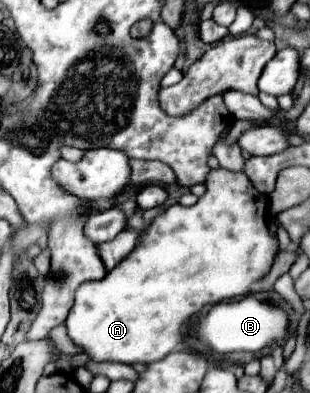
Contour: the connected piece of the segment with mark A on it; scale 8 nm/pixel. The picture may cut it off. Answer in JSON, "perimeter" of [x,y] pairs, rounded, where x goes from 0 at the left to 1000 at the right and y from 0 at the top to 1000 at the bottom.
{"perimeter":[[[726,427],[674,438],[661,473],[668,489],[629,524],[597,529],[584,519],[558,519],[500,550],[455,590],[435,636],[345,692],[332,712],[255,728],[210,830],[235,870],[268,880],[300,921],[481,926],[532,911],[590,865],[597,819],[648,794],[655,779],[797,753],[816,743],[816,723],[868,697],[900,636],[900,611],[868,595],[861,499],[842,494],[810,458],[797,458],[790,438],[739,438]]]}

